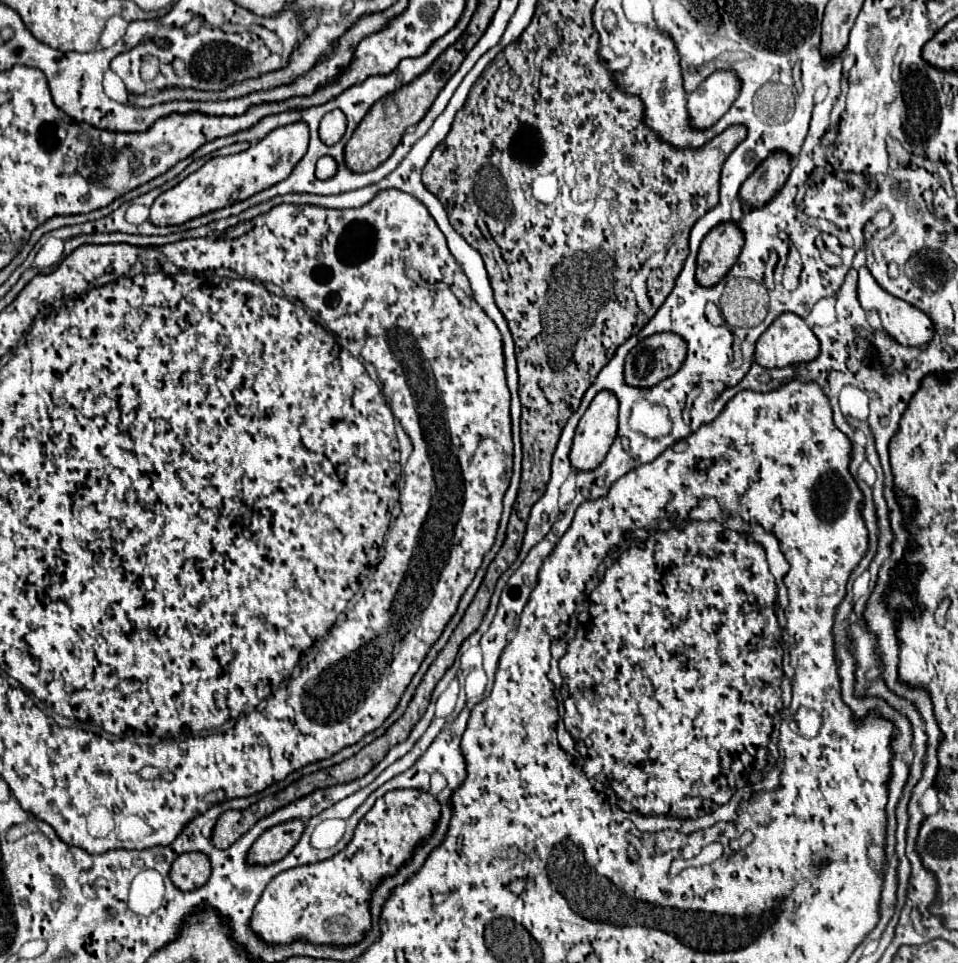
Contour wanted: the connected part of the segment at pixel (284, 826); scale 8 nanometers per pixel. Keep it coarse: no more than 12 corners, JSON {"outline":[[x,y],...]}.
{"outline":[[291,819],[267,829],[251,847],[249,861],[283,859],[305,825]]}

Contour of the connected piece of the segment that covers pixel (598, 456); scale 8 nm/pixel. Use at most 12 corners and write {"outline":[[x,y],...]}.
{"outline":[[595,395],[573,437],[571,465],[591,471],[617,435],[619,401]]}

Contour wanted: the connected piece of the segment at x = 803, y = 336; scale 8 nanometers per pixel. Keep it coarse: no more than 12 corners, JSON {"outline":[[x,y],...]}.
{"outline":[[795,313],[759,337],[755,361],[787,367],[813,361],[819,339]]}

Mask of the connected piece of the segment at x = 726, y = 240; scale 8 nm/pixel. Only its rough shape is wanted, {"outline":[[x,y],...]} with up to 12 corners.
{"outline":[[719,223],[701,241],[697,281],[719,283],[735,265],[743,233]]}

